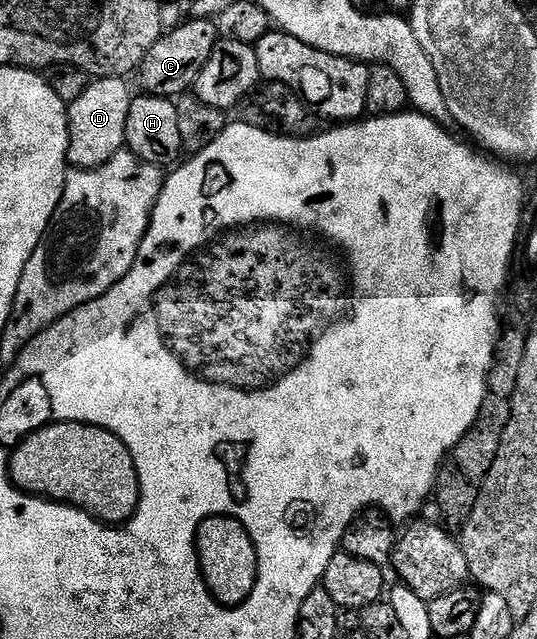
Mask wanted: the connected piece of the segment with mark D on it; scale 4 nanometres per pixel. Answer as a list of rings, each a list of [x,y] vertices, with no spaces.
[[[98,77],[90,80],[79,99],[68,102],[68,164],[73,169],[94,169],[126,148],[127,111],[131,100],[129,83],[120,77]]]

